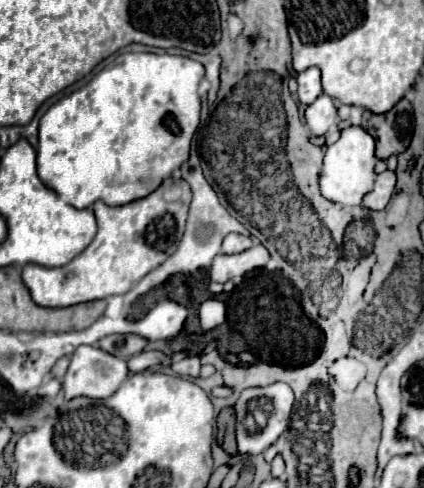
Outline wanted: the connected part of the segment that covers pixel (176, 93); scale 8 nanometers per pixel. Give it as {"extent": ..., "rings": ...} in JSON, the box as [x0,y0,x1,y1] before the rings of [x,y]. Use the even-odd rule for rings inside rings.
{"extent":[37,53,205,209],"rings":[[[123,53],[99,71],[83,89],[51,105],[39,123],[37,173],[65,203],[85,209],[97,199],[107,205],[125,205],[155,191],[189,157],[191,139],[199,127],[199,81],[205,71],[199,61],[181,55]]]}

